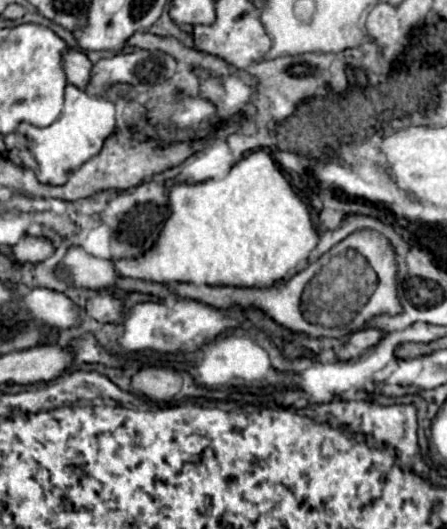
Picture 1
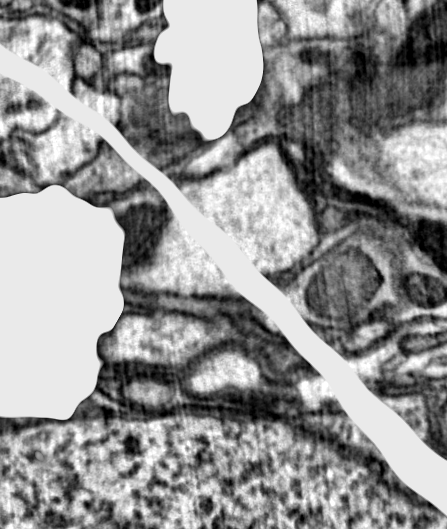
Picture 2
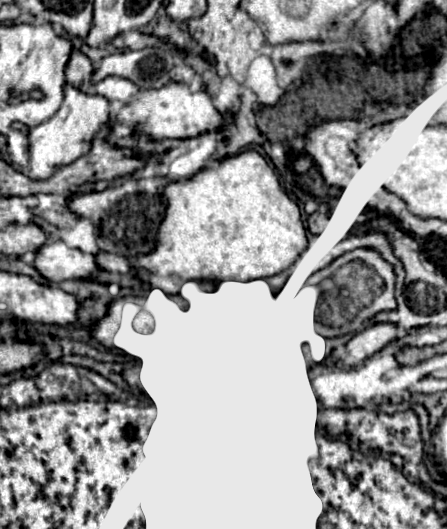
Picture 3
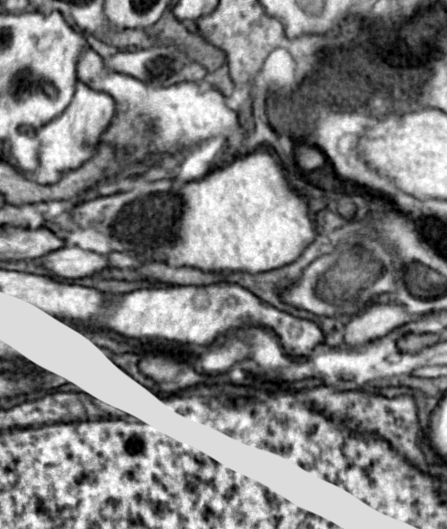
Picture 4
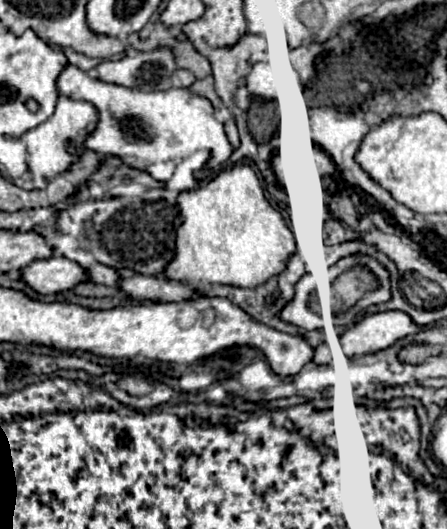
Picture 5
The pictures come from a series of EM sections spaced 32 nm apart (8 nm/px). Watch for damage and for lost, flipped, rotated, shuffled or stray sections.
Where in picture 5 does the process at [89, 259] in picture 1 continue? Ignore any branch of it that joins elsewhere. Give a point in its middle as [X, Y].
[56, 276]

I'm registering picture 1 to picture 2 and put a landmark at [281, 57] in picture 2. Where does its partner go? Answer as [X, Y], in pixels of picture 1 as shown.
[267, 72]

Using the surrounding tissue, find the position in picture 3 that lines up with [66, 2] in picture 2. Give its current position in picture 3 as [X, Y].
[55, 9]

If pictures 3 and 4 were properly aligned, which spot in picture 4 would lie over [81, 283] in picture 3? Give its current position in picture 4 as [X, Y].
[99, 279]

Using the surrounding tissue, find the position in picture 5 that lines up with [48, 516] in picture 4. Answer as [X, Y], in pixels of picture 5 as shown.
[49, 509]

